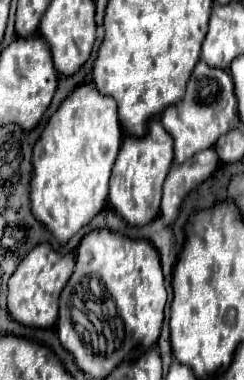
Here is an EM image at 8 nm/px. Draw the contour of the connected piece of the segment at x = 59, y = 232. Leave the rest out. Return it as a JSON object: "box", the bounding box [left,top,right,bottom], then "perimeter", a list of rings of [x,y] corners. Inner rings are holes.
{"box":[30,83,122,245],"perimeter":[[[94,83],[78,85],[58,107],[58,111],[46,123],[40,139],[34,145],[32,165],[34,175],[30,183],[32,213],[38,221],[52,231],[52,235],[64,245],[74,233],[78,233],[98,211],[107,206],[110,171],[116,161],[118,149],[122,145],[122,125],[116,111],[116,101],[112,97],[100,95]]]}

